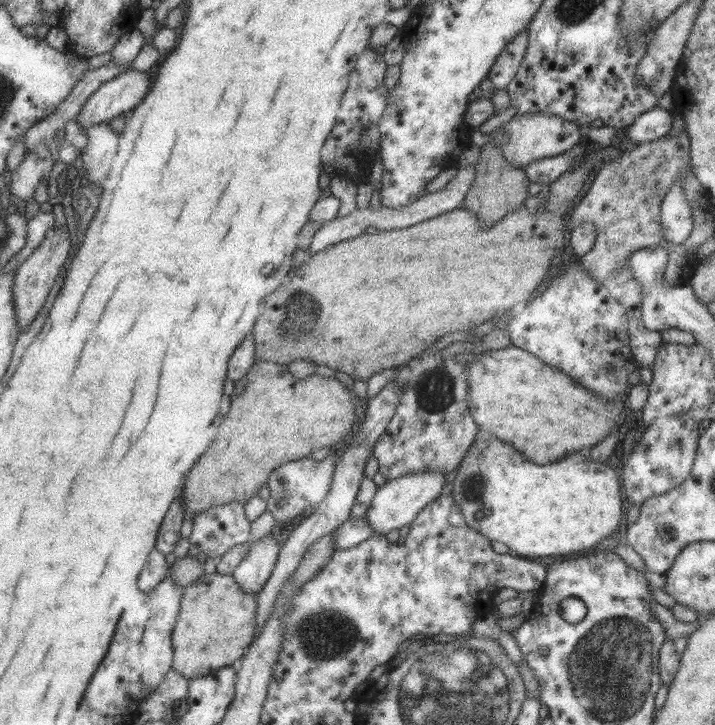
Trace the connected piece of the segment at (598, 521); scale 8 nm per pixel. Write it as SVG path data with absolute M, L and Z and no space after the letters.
M478 433L475 436L472 446L468 449L467 455L461 460L457 470L450 475L450 481L453 481L453 486L451 486L451 497L455 502L455 505L459 507L459 511L463 513L463 519L469 527L473 527L475 531L479 534L487 537L489 542L491 540L496 540L497 542L502 542L509 548L511 555L516 557L543 557L543 556L573 556L573 554L583 554L587 552L594 551L596 549L596 544L601 540L601 538L608 537L614 530L617 530L621 518L623 518L623 512L621 511L621 486L619 486L619 478L615 474L613 468L605 466L603 462L589 462L585 460L581 454L586 454L585 452L577 452L571 454L571 456L565 456L557 462L552 464L533 464L526 460L519 451L515 451L509 444L504 444L501 439L497 439L492 435Z

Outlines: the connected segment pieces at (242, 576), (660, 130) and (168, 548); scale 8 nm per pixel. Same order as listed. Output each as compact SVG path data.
M271 533L251 541L246 556L231 574L243 593L257 594L261 590L271 570L275 567L279 550L279 544Z
M653 107L636 116L627 130L631 142L651 142L664 137L673 121L674 116L670 113L666 109Z
M177 496L169 505L163 522L159 526L157 536L155 538L154 550L157 550L161 555L166 555L174 550L174 546L180 539L179 532L181 530L181 522L183 522L183 501L181 496Z

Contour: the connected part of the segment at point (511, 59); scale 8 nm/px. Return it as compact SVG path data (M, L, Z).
M521 29L497 55L487 78L496 89L504 89L513 79L527 46L527 29Z

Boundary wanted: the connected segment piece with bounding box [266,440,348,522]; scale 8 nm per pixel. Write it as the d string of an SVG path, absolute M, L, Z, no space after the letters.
M342 440L339 445L330 450L329 456L324 460L315 462L311 458L293 460L279 467L275 467L267 478L266 484L269 487L269 499L266 502L266 510L271 512L272 517L277 522L288 522L297 515L302 515L302 511L308 506L315 507L317 503L327 495L331 485L331 475L333 475L334 464L341 458L339 454L348 446L346 440Z

